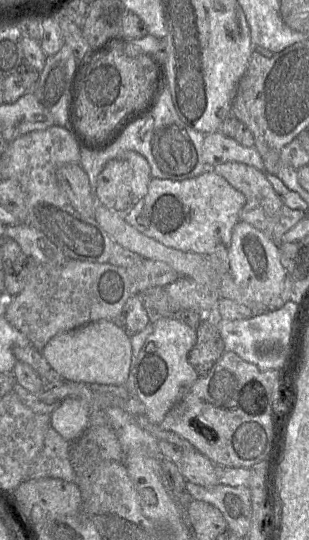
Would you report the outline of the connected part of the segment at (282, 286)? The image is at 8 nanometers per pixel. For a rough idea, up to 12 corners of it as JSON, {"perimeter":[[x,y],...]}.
{"perimeter":[[247,222],[232,230],[234,282],[277,310],[293,299],[279,244]]}

